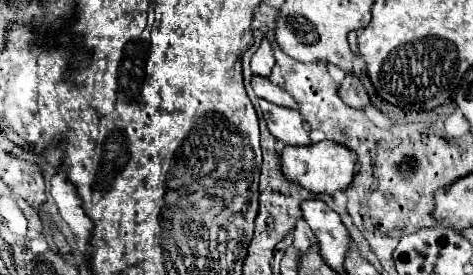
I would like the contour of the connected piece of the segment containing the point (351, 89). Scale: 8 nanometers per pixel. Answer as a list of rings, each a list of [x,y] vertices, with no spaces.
[[[357,75],[345,77],[343,85],[339,87],[339,97],[343,99],[345,105],[349,105],[353,109],[363,109],[363,107],[371,105],[371,99],[369,99],[369,95],[367,95],[367,91]]]

